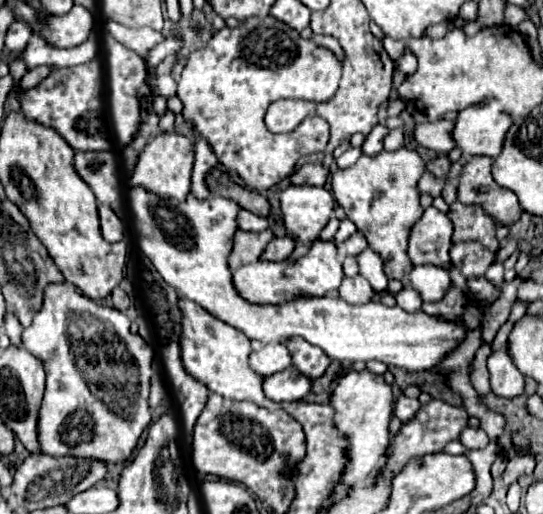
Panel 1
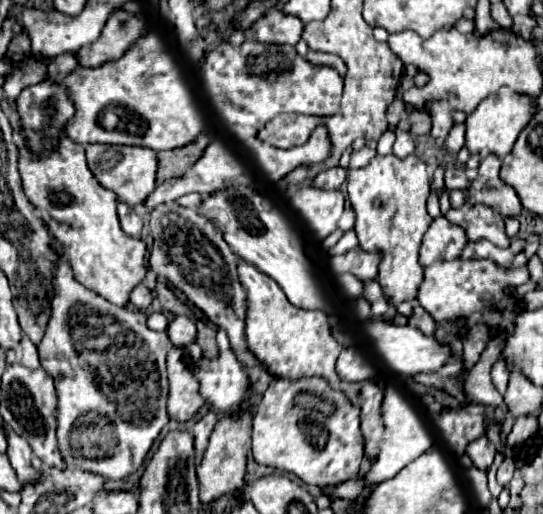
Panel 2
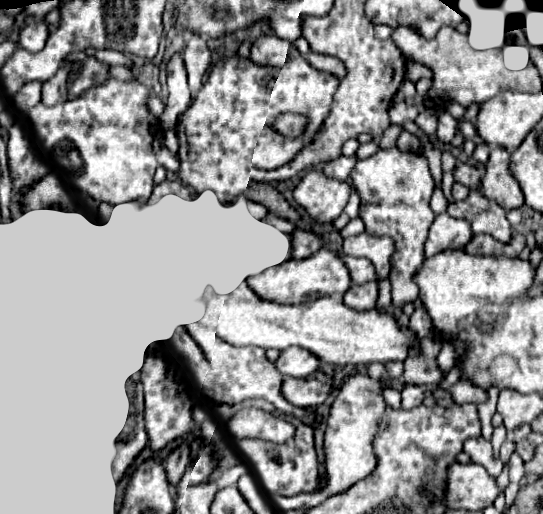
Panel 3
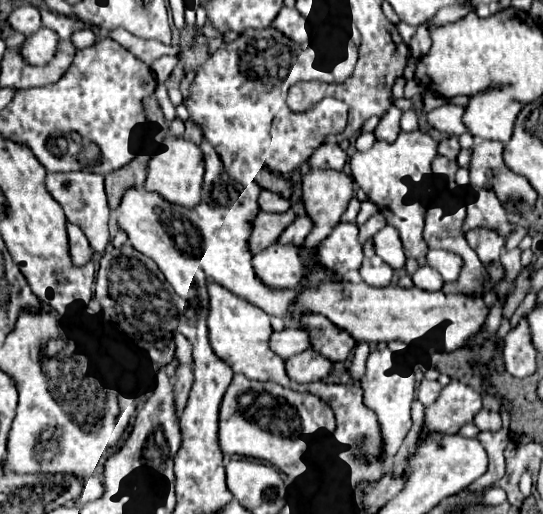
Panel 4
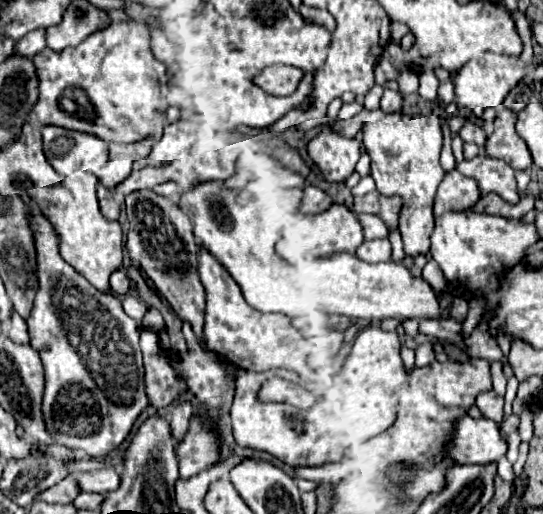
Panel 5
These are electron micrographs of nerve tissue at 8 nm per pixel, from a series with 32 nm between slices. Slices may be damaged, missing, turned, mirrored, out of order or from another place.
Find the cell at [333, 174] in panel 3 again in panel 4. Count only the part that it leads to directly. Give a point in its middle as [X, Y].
[330, 156]

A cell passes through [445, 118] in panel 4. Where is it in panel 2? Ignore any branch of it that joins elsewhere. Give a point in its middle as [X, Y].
[454, 144]

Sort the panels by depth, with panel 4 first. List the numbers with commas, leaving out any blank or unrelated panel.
4, 1, 2, 5, 3

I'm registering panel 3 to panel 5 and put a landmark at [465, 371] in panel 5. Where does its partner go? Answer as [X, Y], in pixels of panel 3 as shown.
[452, 416]

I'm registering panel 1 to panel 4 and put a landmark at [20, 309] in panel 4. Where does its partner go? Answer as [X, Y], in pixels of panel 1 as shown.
[46, 289]

